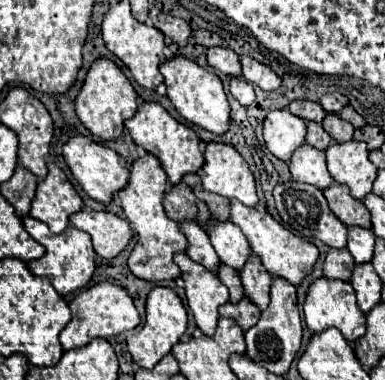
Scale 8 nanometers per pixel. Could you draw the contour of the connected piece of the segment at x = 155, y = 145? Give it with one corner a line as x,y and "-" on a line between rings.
144,102
136,110
136,116
128,118
128,122
124,122
124,126
136,144
140,144
146,152
152,152
154,156
160,158
170,182
180,182
180,178
184,174
198,172
202,168
204,156
200,152
200,138
196,136
196,132
192,128
174,120
160,104

